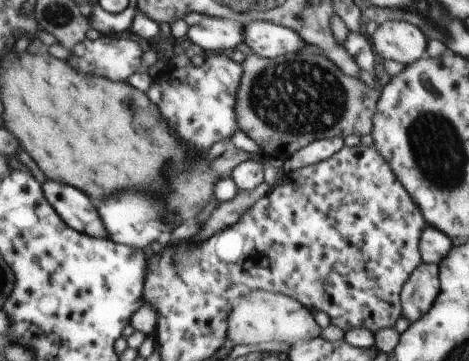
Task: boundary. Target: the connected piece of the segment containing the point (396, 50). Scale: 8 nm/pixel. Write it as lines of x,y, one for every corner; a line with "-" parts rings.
388,20
378,25
372,37
372,48
384,59
403,65
426,55
428,37
420,27
403,20

